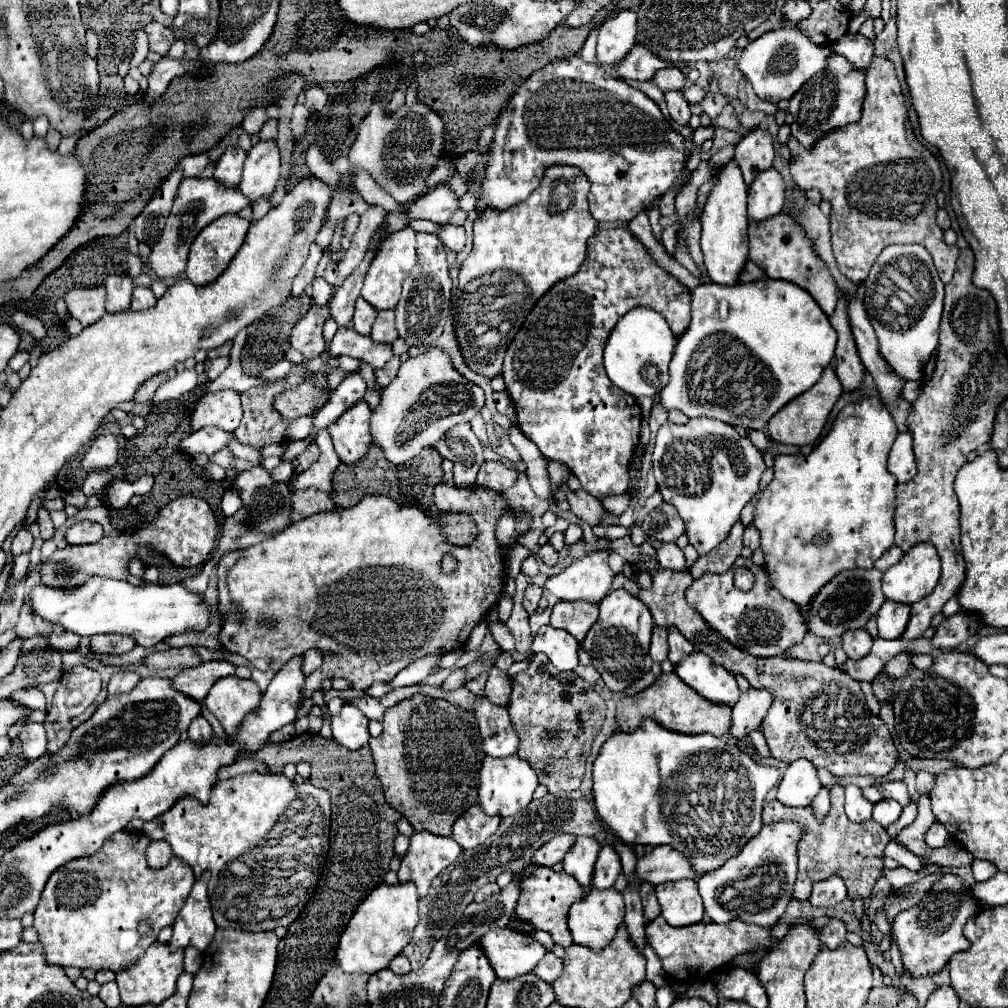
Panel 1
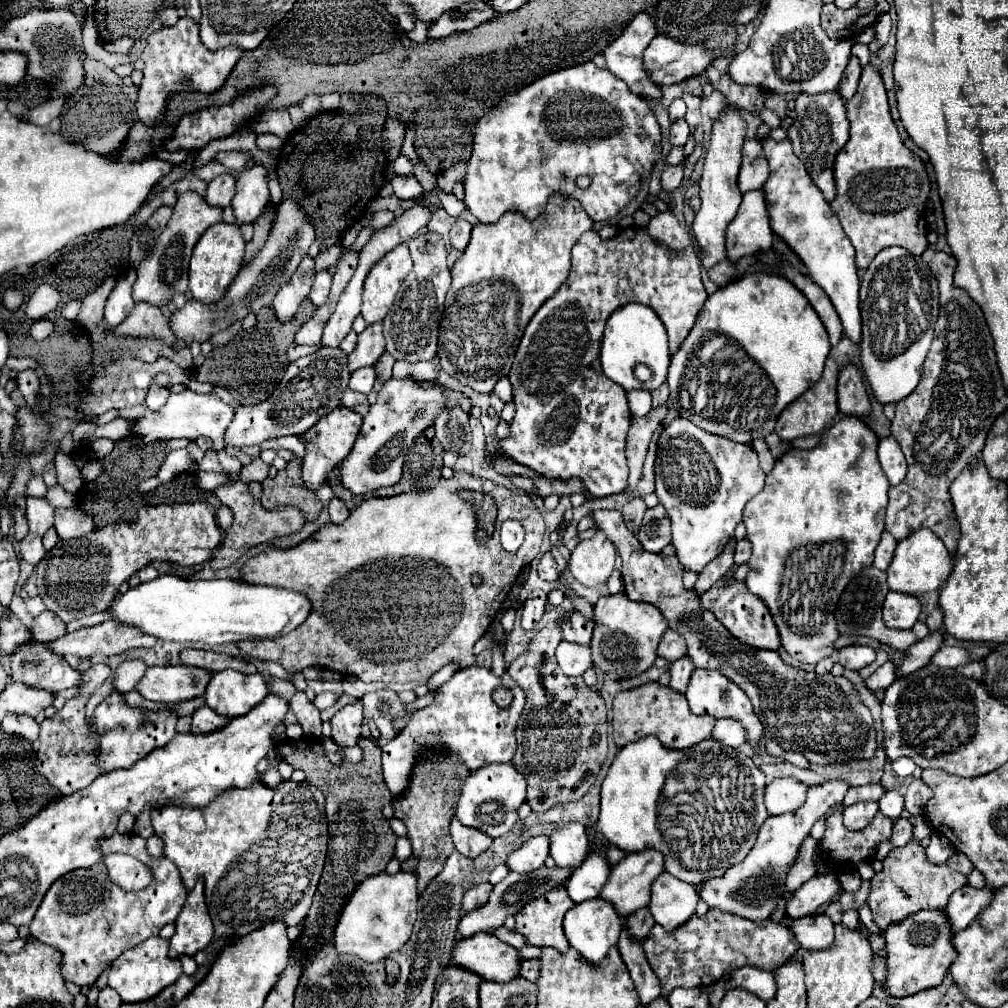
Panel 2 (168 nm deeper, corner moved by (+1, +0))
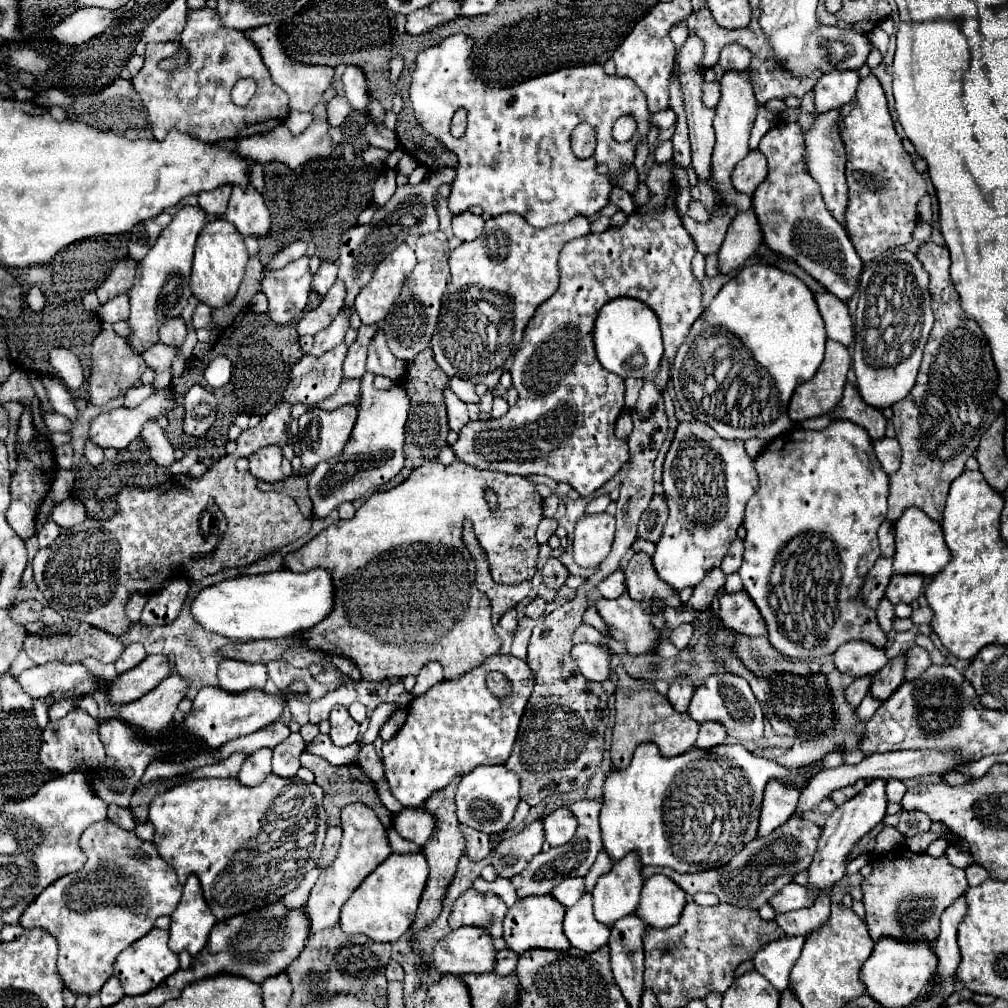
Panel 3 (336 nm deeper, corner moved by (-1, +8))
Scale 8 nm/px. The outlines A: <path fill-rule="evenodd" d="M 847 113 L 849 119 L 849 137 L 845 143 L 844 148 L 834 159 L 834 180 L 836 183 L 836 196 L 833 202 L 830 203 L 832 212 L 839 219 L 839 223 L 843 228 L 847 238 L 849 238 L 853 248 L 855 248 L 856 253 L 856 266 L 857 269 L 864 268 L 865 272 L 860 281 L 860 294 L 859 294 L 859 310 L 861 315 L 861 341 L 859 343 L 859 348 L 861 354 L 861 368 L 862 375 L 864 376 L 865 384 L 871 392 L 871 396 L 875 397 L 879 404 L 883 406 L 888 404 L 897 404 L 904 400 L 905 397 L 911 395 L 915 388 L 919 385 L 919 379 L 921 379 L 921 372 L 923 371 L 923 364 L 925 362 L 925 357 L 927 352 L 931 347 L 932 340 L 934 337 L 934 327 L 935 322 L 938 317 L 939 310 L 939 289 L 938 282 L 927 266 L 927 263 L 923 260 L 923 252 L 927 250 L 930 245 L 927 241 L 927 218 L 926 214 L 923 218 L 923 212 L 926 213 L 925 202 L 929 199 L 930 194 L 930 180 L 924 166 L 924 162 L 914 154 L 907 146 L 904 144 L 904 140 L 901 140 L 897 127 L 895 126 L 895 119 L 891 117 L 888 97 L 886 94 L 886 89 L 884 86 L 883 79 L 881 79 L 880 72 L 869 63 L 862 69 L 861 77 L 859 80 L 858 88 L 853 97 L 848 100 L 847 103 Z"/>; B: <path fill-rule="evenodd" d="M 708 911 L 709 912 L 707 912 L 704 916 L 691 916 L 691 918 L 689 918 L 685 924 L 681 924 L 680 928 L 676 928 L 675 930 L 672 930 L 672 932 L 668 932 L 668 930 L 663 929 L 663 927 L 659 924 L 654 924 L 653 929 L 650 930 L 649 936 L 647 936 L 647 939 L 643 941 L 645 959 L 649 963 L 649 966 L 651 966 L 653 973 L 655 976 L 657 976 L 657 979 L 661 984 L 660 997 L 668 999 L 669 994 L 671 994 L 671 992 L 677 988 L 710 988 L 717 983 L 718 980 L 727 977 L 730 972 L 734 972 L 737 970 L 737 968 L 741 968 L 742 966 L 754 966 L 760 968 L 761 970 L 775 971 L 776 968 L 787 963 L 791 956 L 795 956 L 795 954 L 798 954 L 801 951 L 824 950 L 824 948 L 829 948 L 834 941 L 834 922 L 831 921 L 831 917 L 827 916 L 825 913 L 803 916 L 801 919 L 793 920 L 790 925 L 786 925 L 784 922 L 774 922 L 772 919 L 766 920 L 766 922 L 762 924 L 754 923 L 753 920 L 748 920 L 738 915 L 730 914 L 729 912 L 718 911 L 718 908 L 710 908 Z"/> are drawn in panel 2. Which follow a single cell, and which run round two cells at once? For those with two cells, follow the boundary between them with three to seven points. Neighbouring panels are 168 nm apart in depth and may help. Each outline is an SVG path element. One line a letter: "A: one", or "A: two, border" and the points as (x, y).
A: two, border (921, 256), (913, 254), (904, 247), (893, 245), (879, 251), (866, 269)
B: two, border (788, 925), (787, 928), (795, 937), (801, 950)

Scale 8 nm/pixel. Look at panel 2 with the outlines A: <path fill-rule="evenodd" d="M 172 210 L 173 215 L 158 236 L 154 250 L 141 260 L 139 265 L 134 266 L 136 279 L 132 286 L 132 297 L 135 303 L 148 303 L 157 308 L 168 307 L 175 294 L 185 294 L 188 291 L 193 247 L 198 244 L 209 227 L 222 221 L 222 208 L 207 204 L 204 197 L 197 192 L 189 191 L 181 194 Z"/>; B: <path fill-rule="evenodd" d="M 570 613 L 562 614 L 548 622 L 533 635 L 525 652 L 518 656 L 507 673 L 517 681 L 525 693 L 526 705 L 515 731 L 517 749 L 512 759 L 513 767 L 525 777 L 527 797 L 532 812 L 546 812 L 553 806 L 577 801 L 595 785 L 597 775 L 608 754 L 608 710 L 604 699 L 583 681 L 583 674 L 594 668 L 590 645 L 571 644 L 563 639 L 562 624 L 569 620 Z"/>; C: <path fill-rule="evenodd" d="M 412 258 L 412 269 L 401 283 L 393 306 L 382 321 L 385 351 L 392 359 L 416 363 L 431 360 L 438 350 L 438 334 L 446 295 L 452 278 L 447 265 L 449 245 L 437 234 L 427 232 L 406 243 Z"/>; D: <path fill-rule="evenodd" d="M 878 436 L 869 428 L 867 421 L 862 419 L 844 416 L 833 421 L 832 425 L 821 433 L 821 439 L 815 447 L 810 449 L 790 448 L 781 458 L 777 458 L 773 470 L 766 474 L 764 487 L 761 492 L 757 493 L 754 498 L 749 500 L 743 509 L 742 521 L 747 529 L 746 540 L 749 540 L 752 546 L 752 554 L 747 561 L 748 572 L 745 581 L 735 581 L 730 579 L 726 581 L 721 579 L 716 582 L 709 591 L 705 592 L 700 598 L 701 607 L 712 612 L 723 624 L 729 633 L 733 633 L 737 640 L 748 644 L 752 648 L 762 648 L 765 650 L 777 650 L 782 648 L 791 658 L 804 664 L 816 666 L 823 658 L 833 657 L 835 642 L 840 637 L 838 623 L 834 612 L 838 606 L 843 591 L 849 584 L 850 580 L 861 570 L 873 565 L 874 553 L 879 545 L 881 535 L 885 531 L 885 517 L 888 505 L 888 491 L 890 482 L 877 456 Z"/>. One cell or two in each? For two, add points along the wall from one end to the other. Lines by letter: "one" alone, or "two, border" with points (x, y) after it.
A: one
B: two, border (564, 639), (555, 648), (554, 656), (556, 663), (566, 674), (582, 677)
C: one
D: two, border (744, 581), (744, 585), (762, 601), (768, 610), (776, 626), (780, 646)

